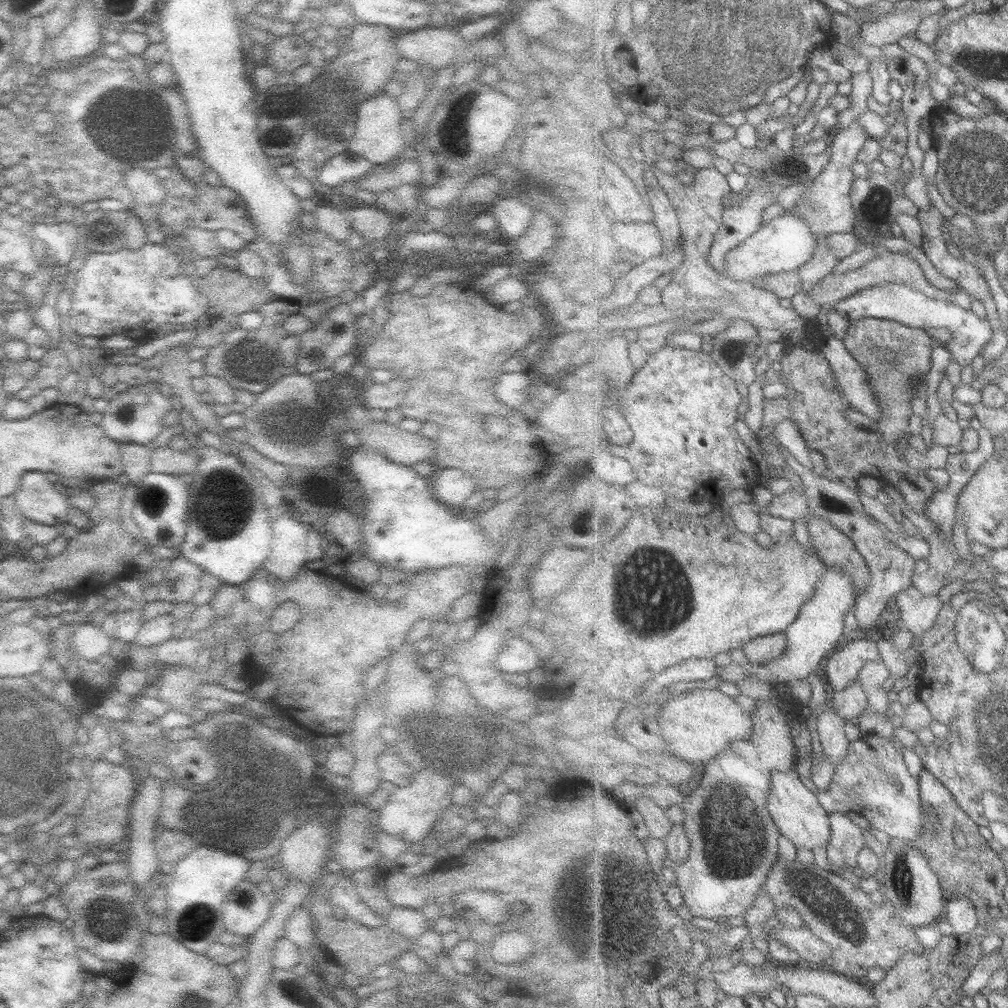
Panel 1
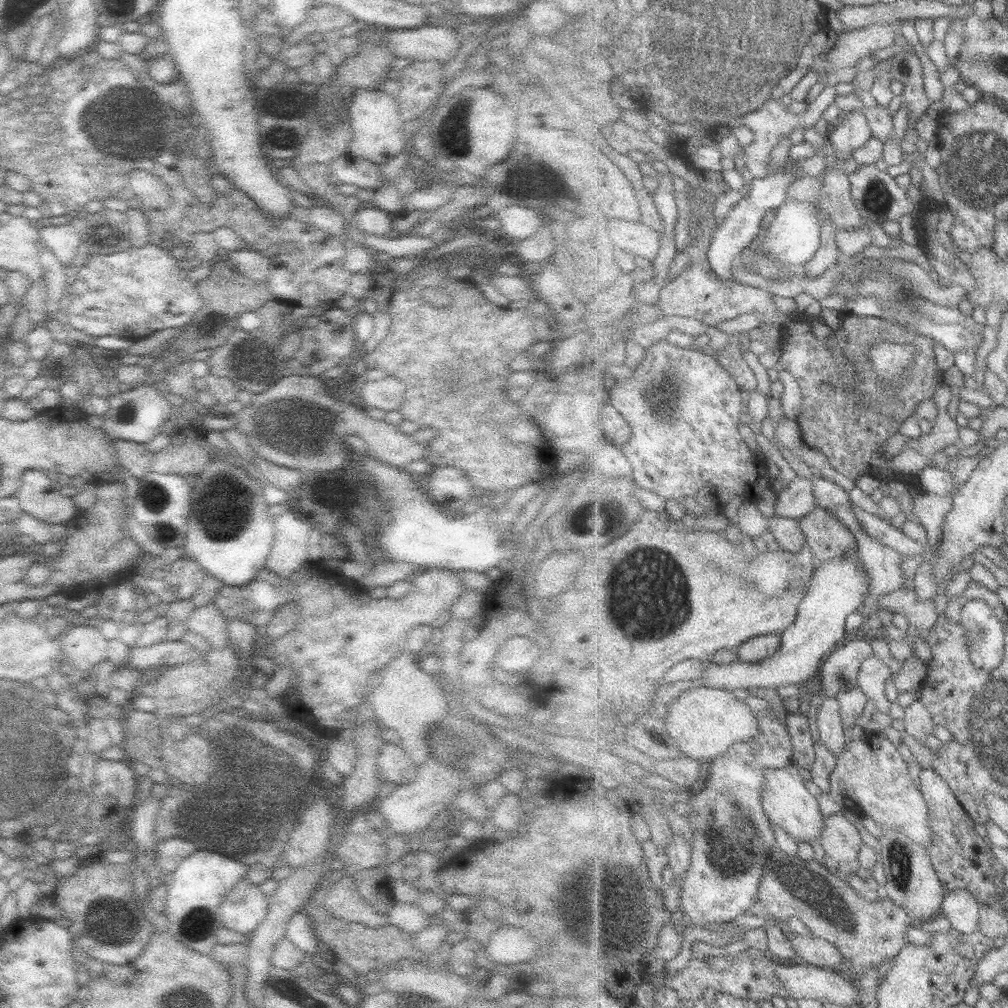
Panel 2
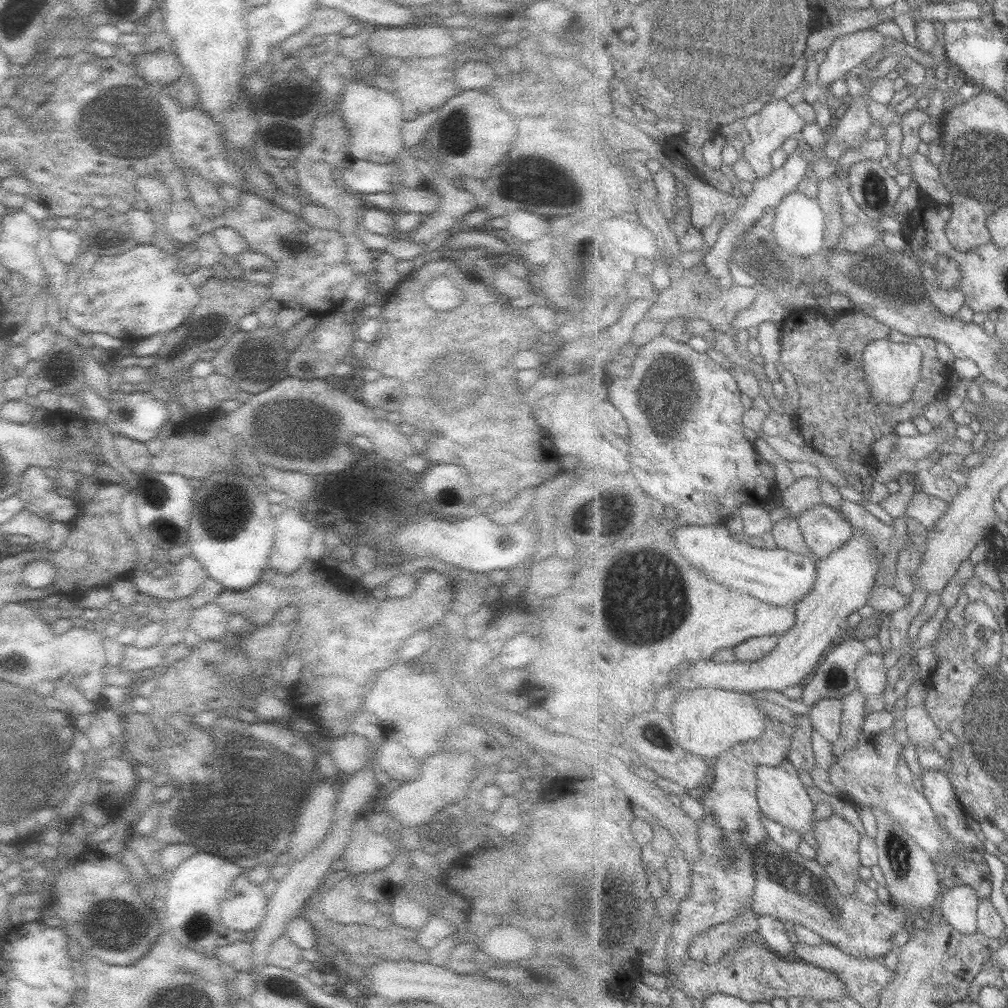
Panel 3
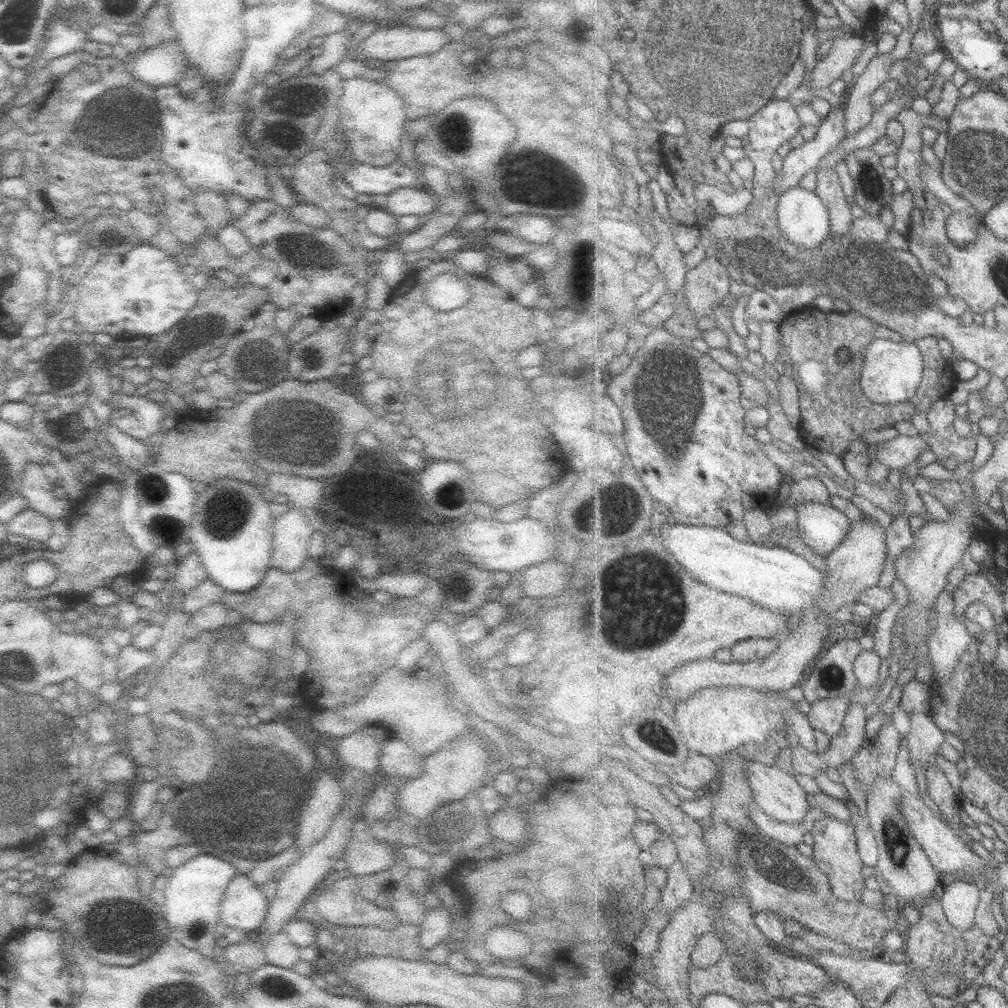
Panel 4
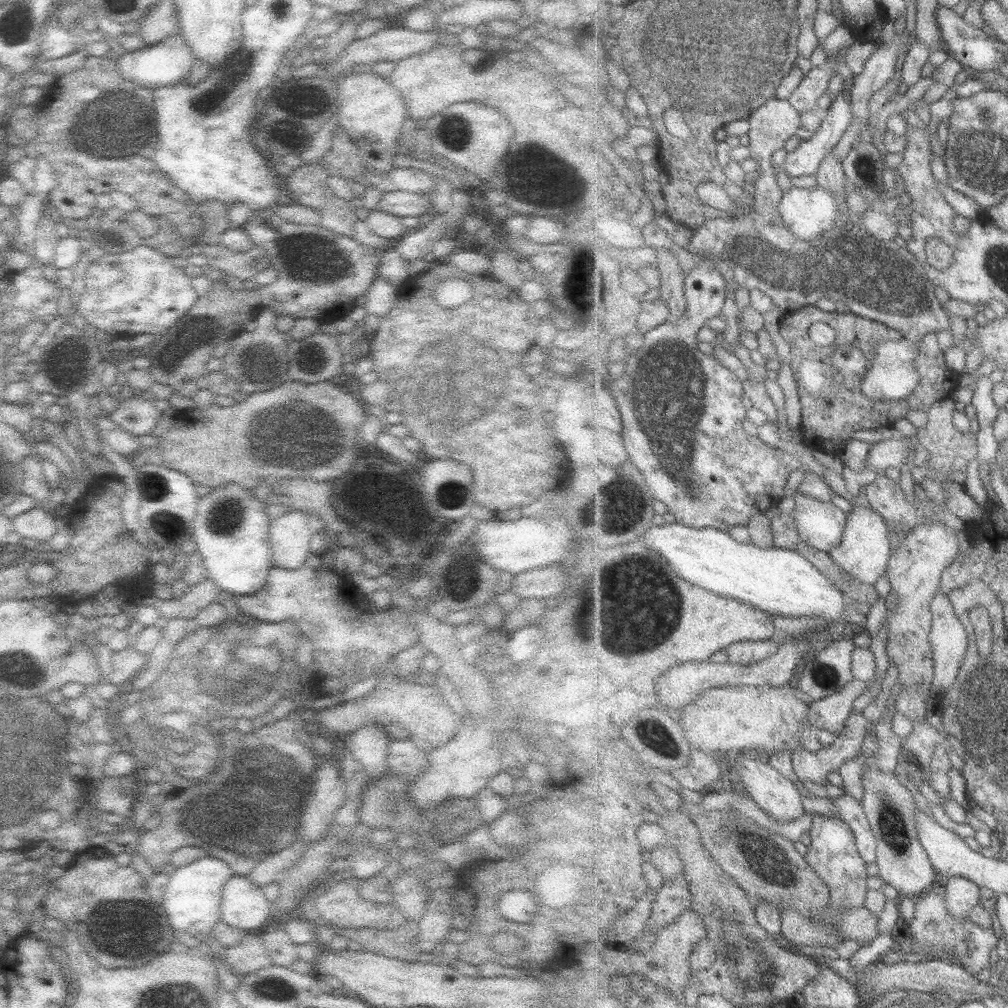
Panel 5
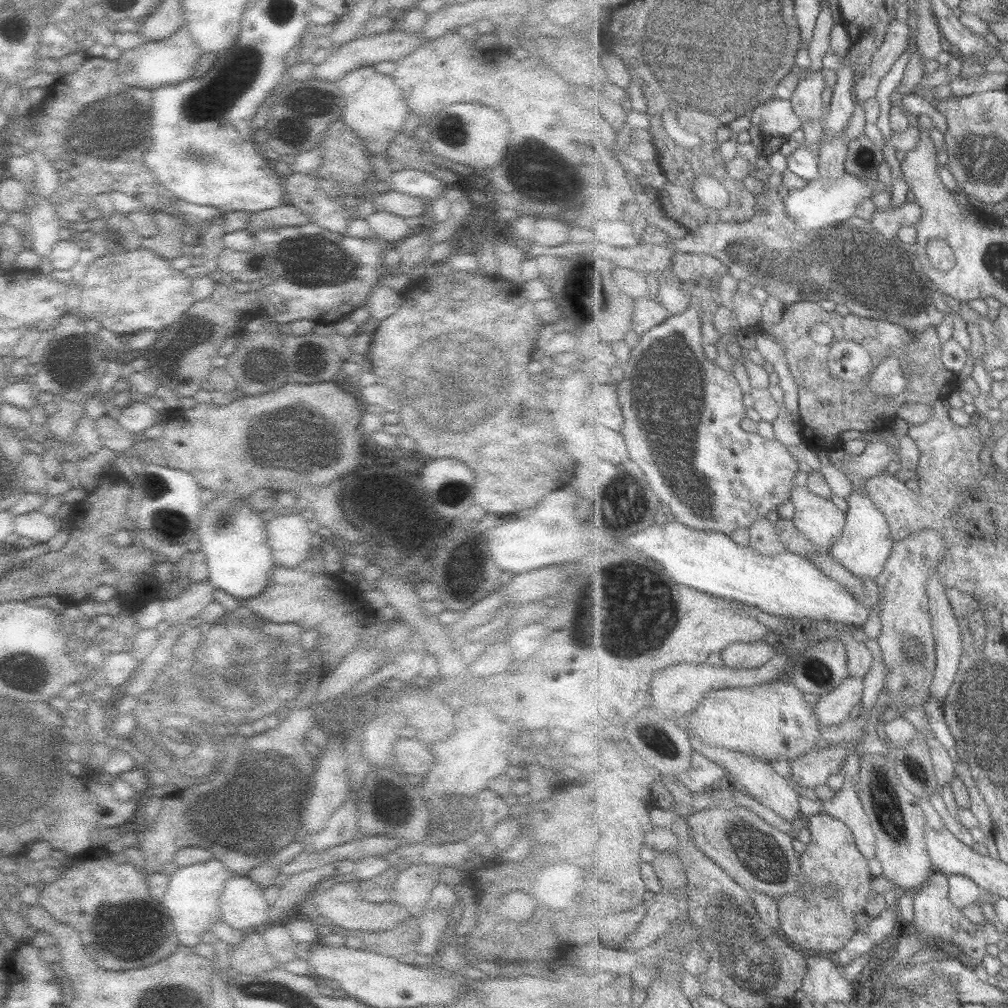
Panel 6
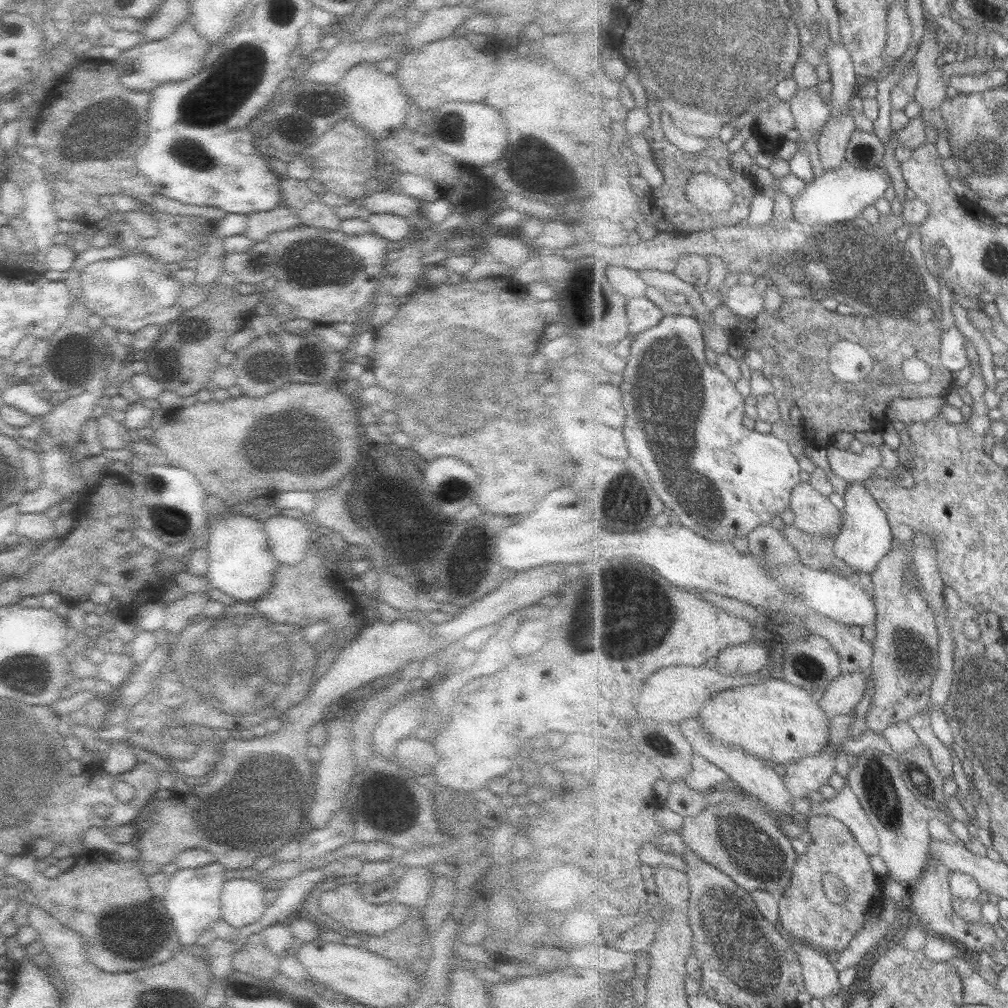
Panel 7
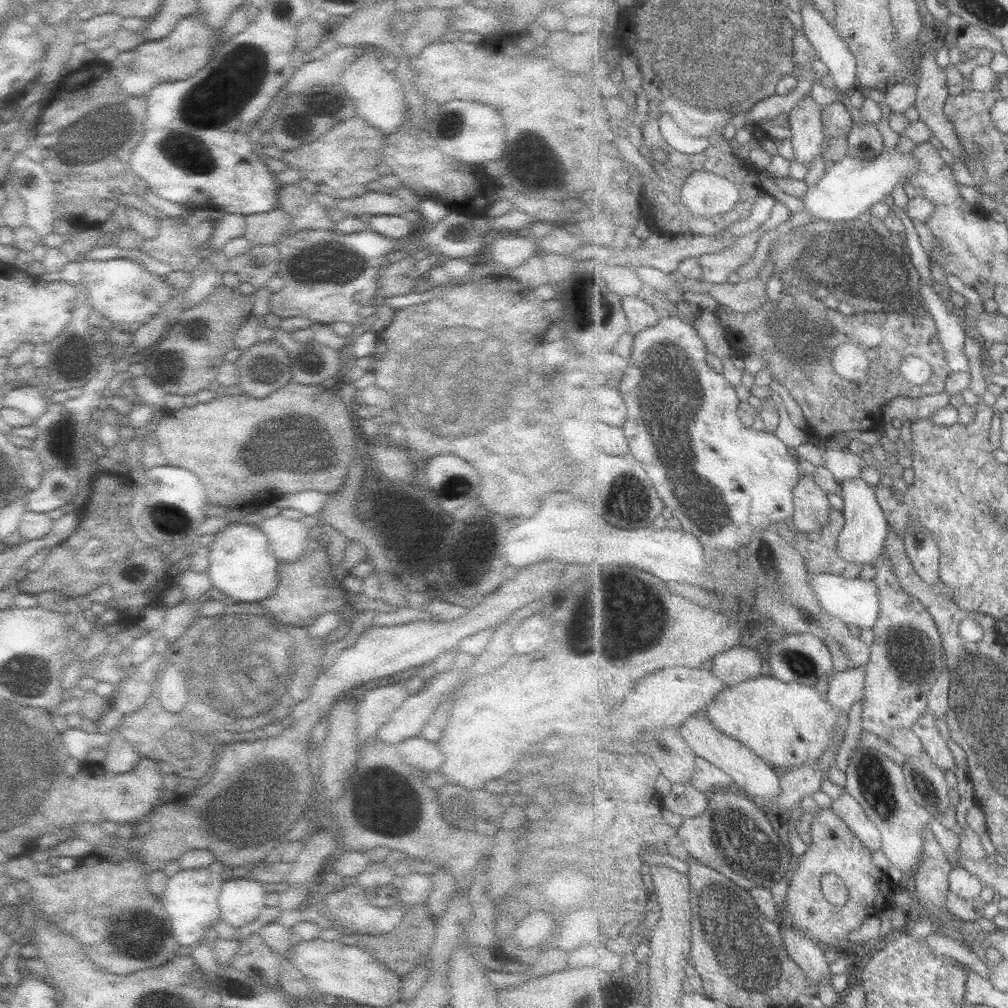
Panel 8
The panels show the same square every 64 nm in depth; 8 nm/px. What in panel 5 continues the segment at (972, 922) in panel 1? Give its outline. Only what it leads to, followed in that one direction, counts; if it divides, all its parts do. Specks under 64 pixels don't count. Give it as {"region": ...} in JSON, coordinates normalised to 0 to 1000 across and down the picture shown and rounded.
{"region":[[[951,869],[938,871],[938,877],[939,881],[938,894],[943,908],[949,912],[961,911],[963,904],[974,896],[971,890],[972,880],[963,873]]]}

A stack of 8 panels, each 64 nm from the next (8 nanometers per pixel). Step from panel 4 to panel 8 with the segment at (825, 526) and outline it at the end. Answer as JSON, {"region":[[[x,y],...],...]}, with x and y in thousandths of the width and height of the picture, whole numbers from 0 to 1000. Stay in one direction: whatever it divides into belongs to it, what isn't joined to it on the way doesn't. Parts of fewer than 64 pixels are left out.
{"region":[[[805,471],[795,473],[788,484],[788,503],[789,527],[811,528],[823,517],[825,500],[821,489],[811,482]]]}

